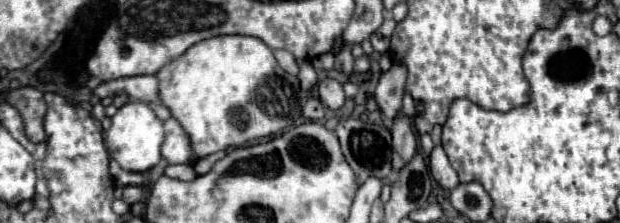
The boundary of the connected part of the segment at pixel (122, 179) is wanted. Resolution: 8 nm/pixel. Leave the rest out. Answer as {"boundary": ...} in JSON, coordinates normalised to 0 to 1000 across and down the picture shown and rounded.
{"boundary":[[[187,722],[177,731],[177,776],[181,803],[190,839],[206,839],[206,830],[229,830],[232,821],[232,785],[229,776],[213,776],[213,767],[200,767]]]}

